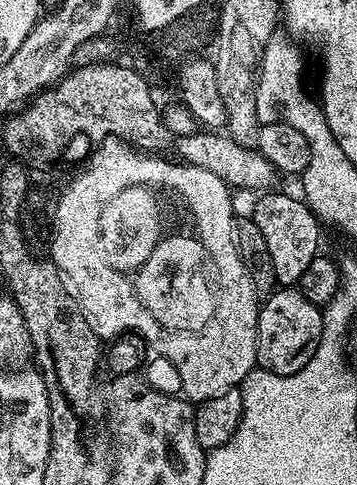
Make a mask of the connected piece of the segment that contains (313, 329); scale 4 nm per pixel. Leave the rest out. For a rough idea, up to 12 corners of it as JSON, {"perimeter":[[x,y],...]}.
{"perimeter":[[278,288],[258,311],[256,366],[292,376],[320,344],[322,310]]}

